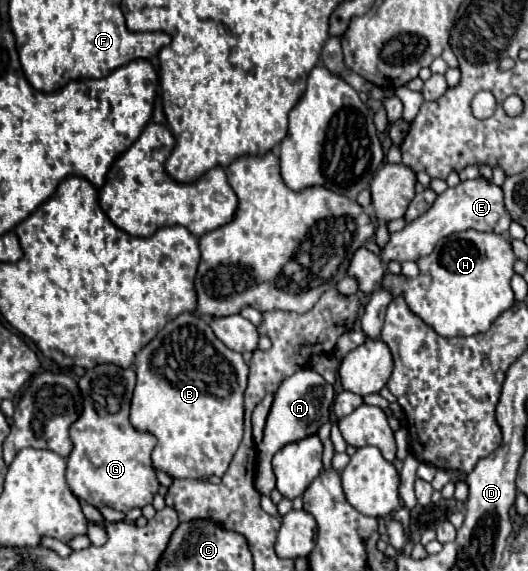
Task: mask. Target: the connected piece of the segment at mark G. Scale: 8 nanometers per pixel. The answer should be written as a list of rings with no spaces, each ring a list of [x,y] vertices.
[[[106,364],[86,370],[86,374],[78,380],[84,398],[84,410],[80,418],[70,426],[70,440],[74,450],[68,456],[66,482],[76,498],[94,508],[108,506],[120,512],[144,508],[152,504],[154,494],[160,488],[150,462],[156,438],[152,434],[134,430],[128,420],[134,384],[136,374],[132,368]]]

